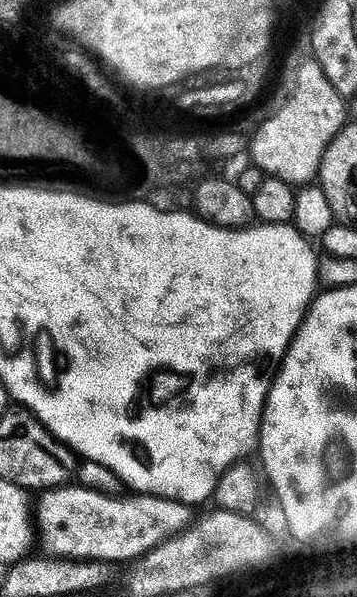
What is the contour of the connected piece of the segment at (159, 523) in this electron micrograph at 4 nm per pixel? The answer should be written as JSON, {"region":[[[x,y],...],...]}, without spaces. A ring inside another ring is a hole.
{"region":[[[80,485],[51,488],[38,496],[37,507],[33,509],[37,539],[39,535],[40,551],[46,558],[56,560],[74,560],[76,562],[99,561],[113,563],[113,561],[134,562],[146,553],[156,549],[162,542],[183,533],[193,515],[192,508],[172,499],[157,498],[154,495],[110,495],[88,489]]]}

